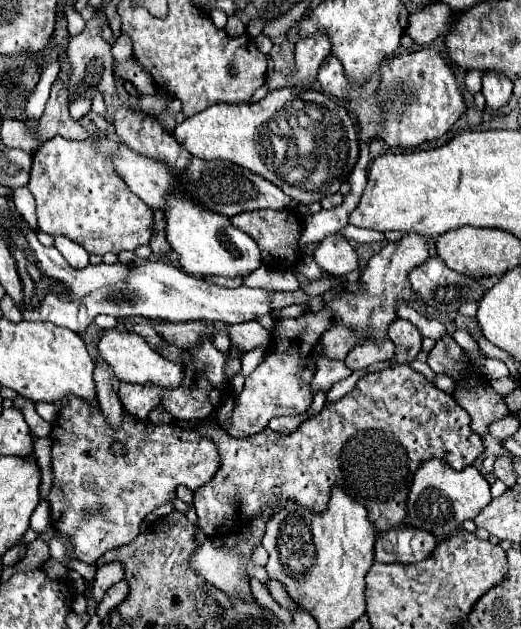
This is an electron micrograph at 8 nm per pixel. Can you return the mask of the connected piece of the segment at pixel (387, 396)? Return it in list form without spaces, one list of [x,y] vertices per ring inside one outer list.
[[[396,364],[382,372],[366,374],[362,380],[358,380],[356,388],[350,394],[342,396],[336,402],[326,402],[318,414],[308,418],[304,424],[300,424],[296,432],[288,436],[276,434],[274,430],[266,428],[260,434],[238,440],[230,438],[220,426],[208,422],[202,422],[200,430],[214,438],[222,456],[222,466],[216,476],[194,492],[198,528],[210,538],[228,536],[236,530],[242,530],[248,520],[264,514],[264,508],[264,518],[268,520],[276,507],[268,508],[267,502],[276,504],[274,500],[282,498],[294,500],[310,512],[324,512],[332,492],[332,484],[326,482],[340,484],[346,494],[350,494],[368,510],[372,526],[378,532],[386,532],[404,522],[406,496],[412,486],[412,478],[424,460],[438,456],[446,460],[454,470],[462,470],[484,452],[482,438],[470,430],[468,412],[462,410],[450,394],[438,390],[432,382],[424,378],[424,374],[412,370],[408,364]]]

